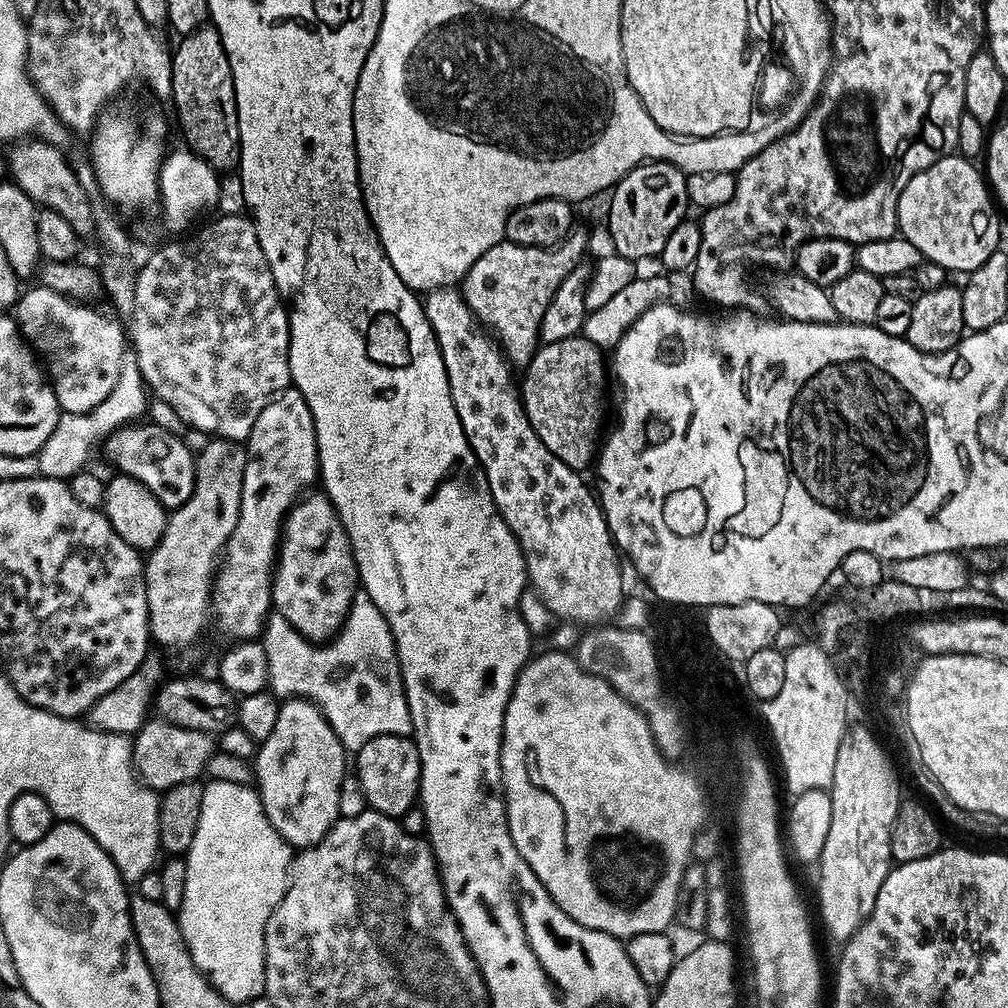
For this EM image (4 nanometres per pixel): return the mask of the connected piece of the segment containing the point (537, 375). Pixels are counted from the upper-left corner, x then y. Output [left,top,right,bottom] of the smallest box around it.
[518,334,606,470]

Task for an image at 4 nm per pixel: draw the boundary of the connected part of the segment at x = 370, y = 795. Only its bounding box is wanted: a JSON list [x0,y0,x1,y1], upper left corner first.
[354,736,420,818]

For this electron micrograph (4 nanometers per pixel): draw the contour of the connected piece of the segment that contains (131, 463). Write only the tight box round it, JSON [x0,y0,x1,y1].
[102,422,196,510]

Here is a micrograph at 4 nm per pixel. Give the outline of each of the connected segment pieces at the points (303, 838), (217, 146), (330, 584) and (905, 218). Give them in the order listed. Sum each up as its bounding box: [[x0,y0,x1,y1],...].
[[254,698,346,850],[170,26,240,174],[272,491,357,642],[896,154,1001,274]]

